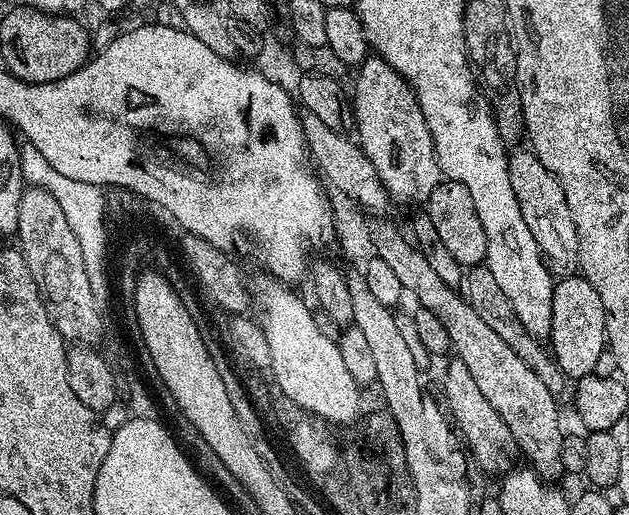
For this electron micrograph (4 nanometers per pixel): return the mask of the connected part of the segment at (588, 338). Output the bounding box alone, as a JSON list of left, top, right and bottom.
[547,273,607,381]

